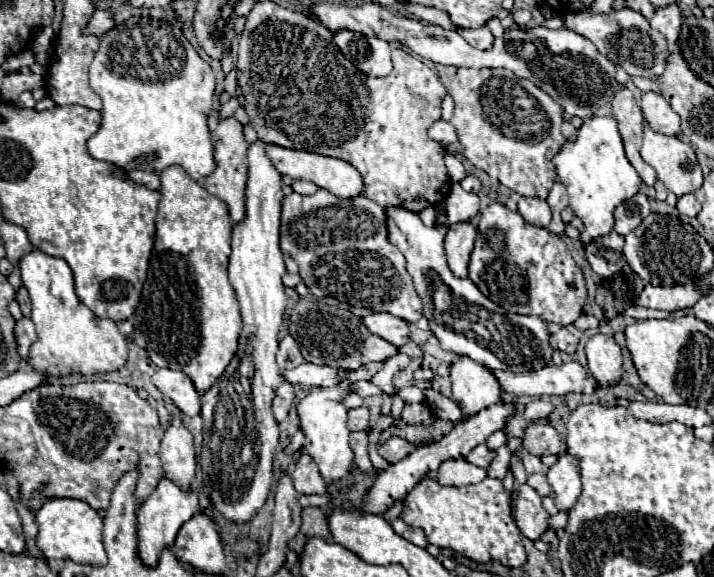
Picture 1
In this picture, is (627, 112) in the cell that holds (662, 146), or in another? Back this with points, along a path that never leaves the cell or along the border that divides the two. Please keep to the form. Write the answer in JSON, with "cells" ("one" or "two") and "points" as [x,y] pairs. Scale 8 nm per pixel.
{"cells":"two","points":[[645,123],[643,128],[643,145],[640,153],[642,159],[644,159],[644,161],[648,163],[650,167],[653,167],[656,170],[657,180]]}

